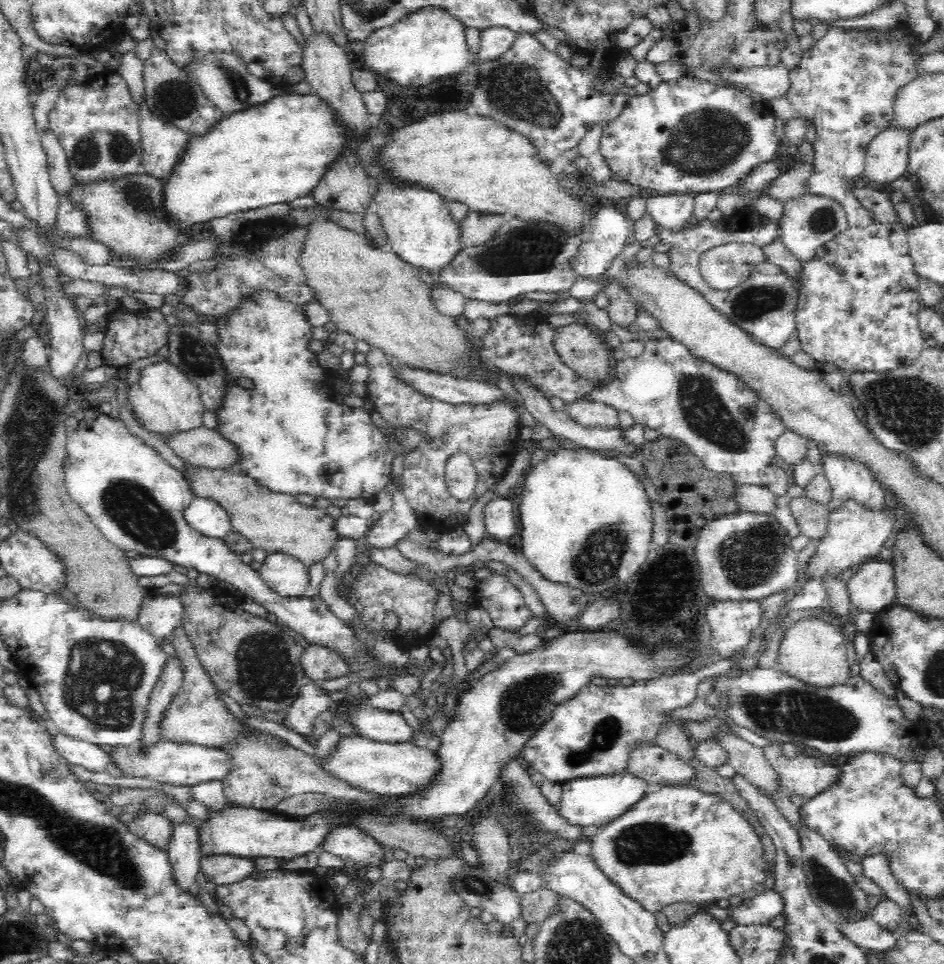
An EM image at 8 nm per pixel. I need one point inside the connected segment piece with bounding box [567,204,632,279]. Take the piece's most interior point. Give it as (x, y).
(612, 230)

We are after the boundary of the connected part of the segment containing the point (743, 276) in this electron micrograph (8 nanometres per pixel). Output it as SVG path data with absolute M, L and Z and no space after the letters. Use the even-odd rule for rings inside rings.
M748 241L722 243L720 246L714 246L711 250L702 253L699 257L702 278L710 283L712 288L723 291L730 290L744 282L752 274L754 268L758 268L766 262L770 262L770 259L766 258L763 246L752 246Z

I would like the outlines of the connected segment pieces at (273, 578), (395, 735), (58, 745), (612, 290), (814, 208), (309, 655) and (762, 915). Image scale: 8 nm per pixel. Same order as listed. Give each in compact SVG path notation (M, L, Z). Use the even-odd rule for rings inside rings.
M271 554L257 570L259 577L274 594L282 598L300 598L308 590L305 566L287 554Z
M363 707L359 710L358 715L351 723L359 730L360 737L366 737L380 742L413 743L417 736L415 729L412 728L412 726L404 720L404 716L401 716L397 711L385 711L382 709L368 709Z
M53 734L51 740L56 751L65 758L67 763L83 766L90 772L111 771L109 764L113 762L112 754L105 752L102 747L62 734Z
M612 280L603 290L609 298L610 305L607 310L612 324L616 324L618 328L622 328L626 332L632 330L639 320L639 311L633 299L616 280Z
M815 195L794 196L786 200L776 223L778 241L790 256L801 263L811 259L820 246L848 227L846 212L838 202Z
M308 647L300 658L304 677L312 684L323 680L340 678L346 674L344 663L330 650L319 647Z
M775 888L757 892L752 899L742 901L742 904L729 912L729 917L741 925L767 925L772 918L784 914L784 895ZM734 913L734 916L731 914Z

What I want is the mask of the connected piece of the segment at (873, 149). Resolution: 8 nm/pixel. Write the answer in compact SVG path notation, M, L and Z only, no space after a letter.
M883 130L868 144L861 178L871 186L891 184L902 178L908 166L907 136L901 130Z

